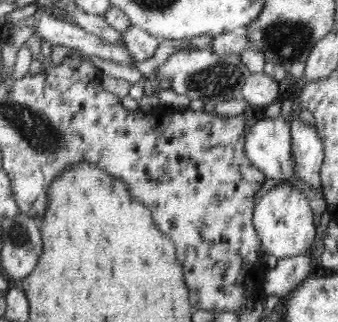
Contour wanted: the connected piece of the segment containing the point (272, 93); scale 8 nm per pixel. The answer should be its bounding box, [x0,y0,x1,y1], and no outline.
[242,71,280,109]

